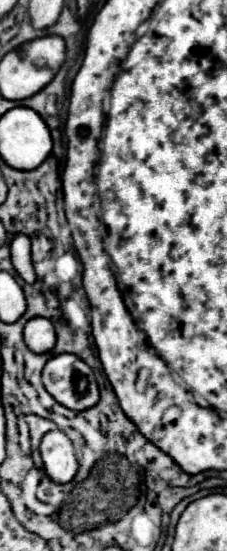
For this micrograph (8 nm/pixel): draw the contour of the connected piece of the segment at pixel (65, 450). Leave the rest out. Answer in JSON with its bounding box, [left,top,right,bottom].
[40,432,78,484]

